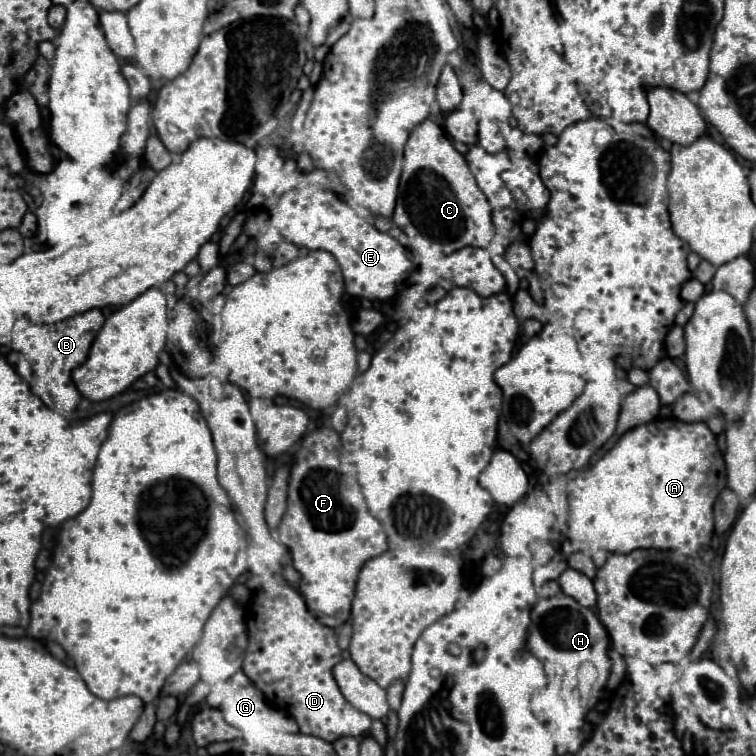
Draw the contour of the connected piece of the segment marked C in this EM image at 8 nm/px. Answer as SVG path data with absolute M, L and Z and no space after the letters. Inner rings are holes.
M430 118L420 122L406 142L398 204L392 214L394 224L408 236L408 246L420 256L446 256L464 246L488 248L494 238L492 208L486 196L468 170L464 156L454 150L448 134Z

